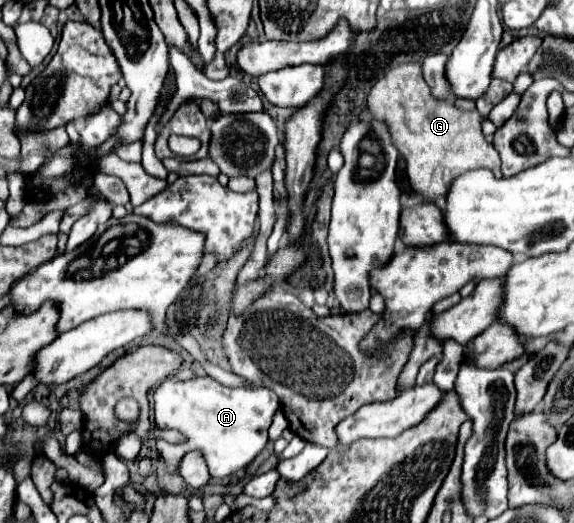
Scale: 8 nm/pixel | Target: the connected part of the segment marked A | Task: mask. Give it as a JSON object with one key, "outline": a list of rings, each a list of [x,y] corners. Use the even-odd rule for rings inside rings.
{"outline":[[[169,377],[155,389],[157,426],[163,430],[179,429],[185,437],[183,443],[175,443],[173,473],[179,473],[179,463],[189,451],[201,449],[209,455],[207,467],[213,479],[235,475],[263,451],[273,415],[279,409],[279,397],[267,387],[225,387],[211,377],[195,377],[191,381]]]}

